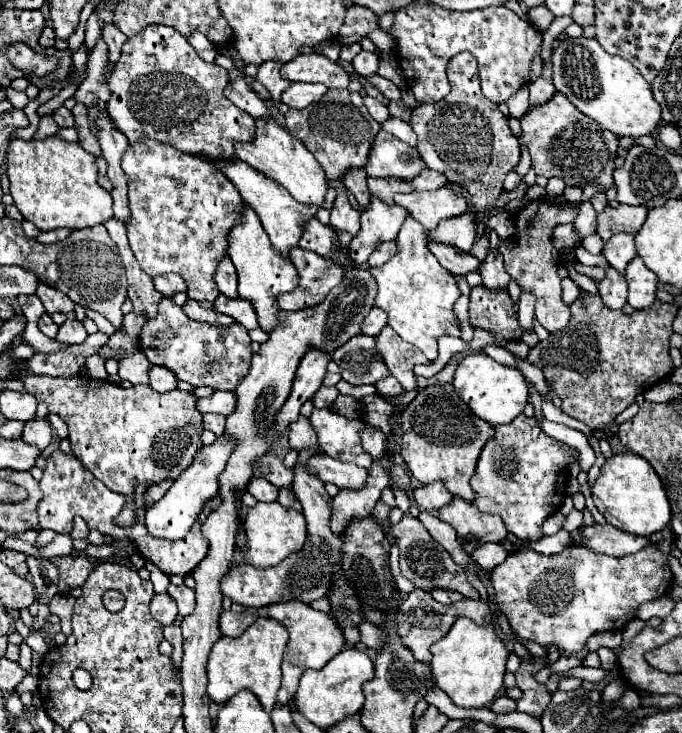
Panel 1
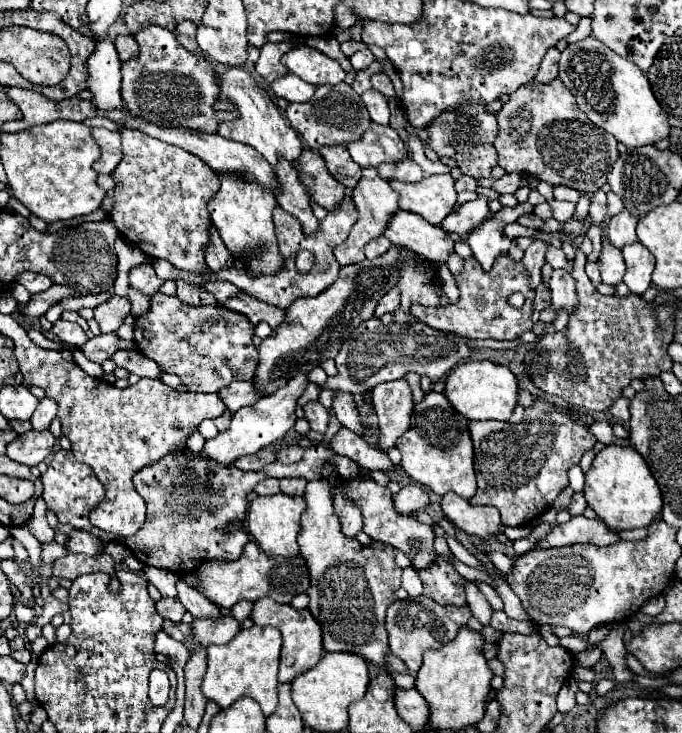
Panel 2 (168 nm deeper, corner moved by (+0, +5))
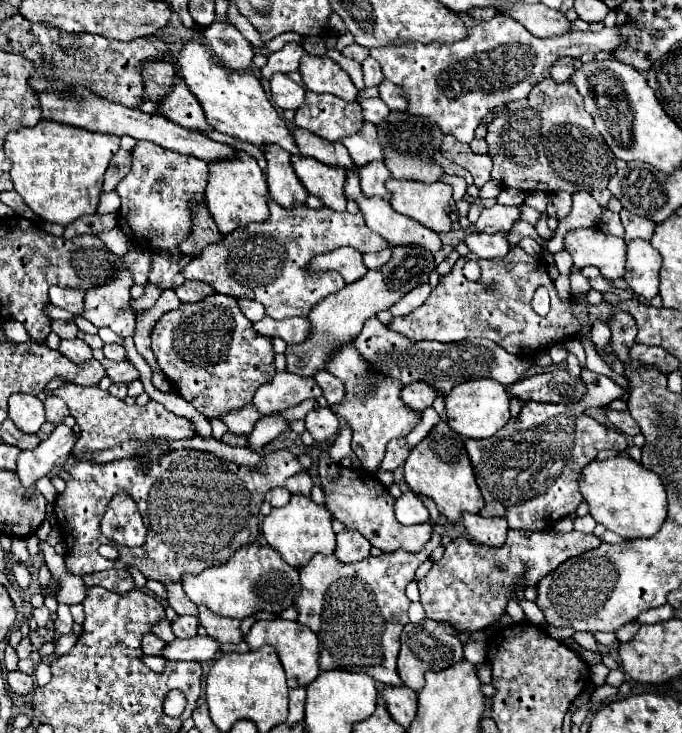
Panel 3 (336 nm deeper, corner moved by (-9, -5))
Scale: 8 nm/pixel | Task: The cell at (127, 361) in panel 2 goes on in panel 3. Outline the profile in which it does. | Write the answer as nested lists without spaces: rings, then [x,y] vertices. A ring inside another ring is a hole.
[[[102,360],[102,366],[106,370],[106,376],[112,380],[112,382],[132,382],[132,380],[138,380],[140,374],[138,370],[130,364],[130,362],[112,362],[112,360]]]

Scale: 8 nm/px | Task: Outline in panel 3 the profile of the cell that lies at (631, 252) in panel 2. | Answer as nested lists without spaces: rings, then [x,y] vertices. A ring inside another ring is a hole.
[[[638,238],[626,244],[628,244],[628,260],[626,260],[624,280],[636,294],[650,300],[658,294],[658,284],[660,284],[658,272],[662,266],[662,258],[648,240]]]

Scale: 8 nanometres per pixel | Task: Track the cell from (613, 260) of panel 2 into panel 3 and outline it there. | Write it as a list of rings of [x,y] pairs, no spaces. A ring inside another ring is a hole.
[[[598,226],[578,228],[566,232],[564,248],[570,252],[574,266],[596,266],[600,268],[604,278],[622,278],[626,266],[626,242],[624,238],[616,238],[604,234]]]

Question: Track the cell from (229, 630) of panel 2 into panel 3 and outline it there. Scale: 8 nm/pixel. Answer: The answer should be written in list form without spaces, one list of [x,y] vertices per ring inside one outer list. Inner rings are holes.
[[[196,636],[188,640],[172,640],[164,646],[164,654],[160,654],[166,660],[196,660],[196,662],[208,662],[214,658],[214,654],[220,650],[220,642],[212,640],[210,636]]]

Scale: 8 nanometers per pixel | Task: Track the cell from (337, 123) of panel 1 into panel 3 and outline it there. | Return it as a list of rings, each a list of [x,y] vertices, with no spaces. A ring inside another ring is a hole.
[[[306,90],[304,106],[296,110],[294,118],[294,124],[298,128],[306,128],[330,142],[356,134],[362,122],[364,120],[358,102],[350,104],[334,98],[332,94],[314,94],[310,90]]]

